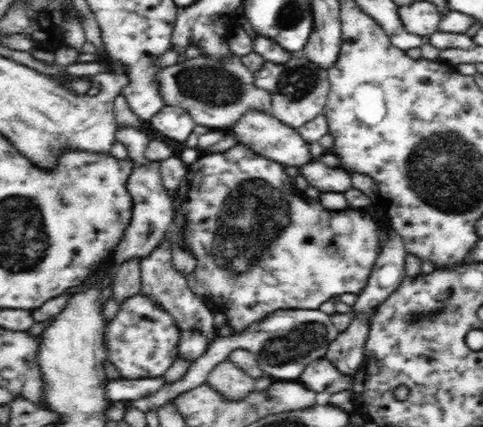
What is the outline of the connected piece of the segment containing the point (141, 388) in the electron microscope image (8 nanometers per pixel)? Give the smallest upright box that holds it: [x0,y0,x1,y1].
[108,377,167,401]

